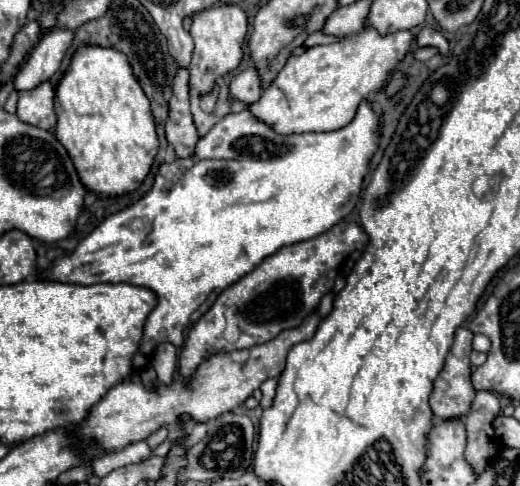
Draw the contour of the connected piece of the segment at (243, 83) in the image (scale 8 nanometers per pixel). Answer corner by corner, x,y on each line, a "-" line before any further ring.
248,68
240,74
236,74
228,84
230,100
242,102
246,106
260,100
262,88
260,88
260,76
256,76
256,68

